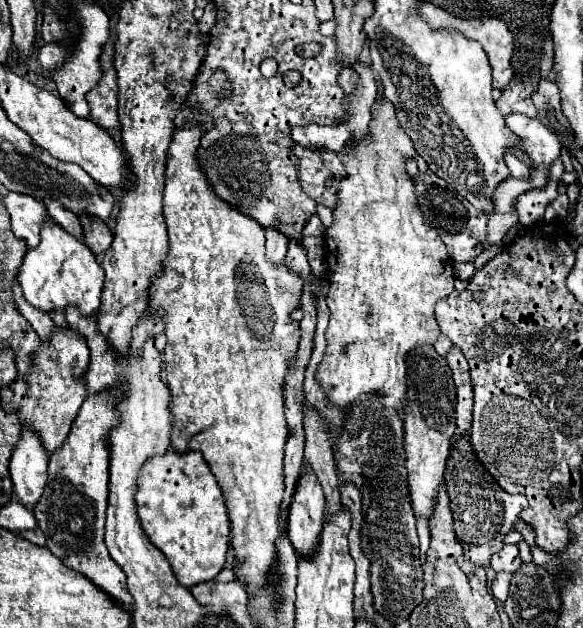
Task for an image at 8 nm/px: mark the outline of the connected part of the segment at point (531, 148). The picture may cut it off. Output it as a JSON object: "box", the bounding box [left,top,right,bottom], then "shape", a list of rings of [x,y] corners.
{"box":[504,113,562,167],"shape":[[[508,113],[504,115],[504,121],[520,137],[520,147],[528,153],[534,167],[550,167],[552,161],[560,157],[562,137],[548,129],[538,117],[530,119],[520,113]]]}

